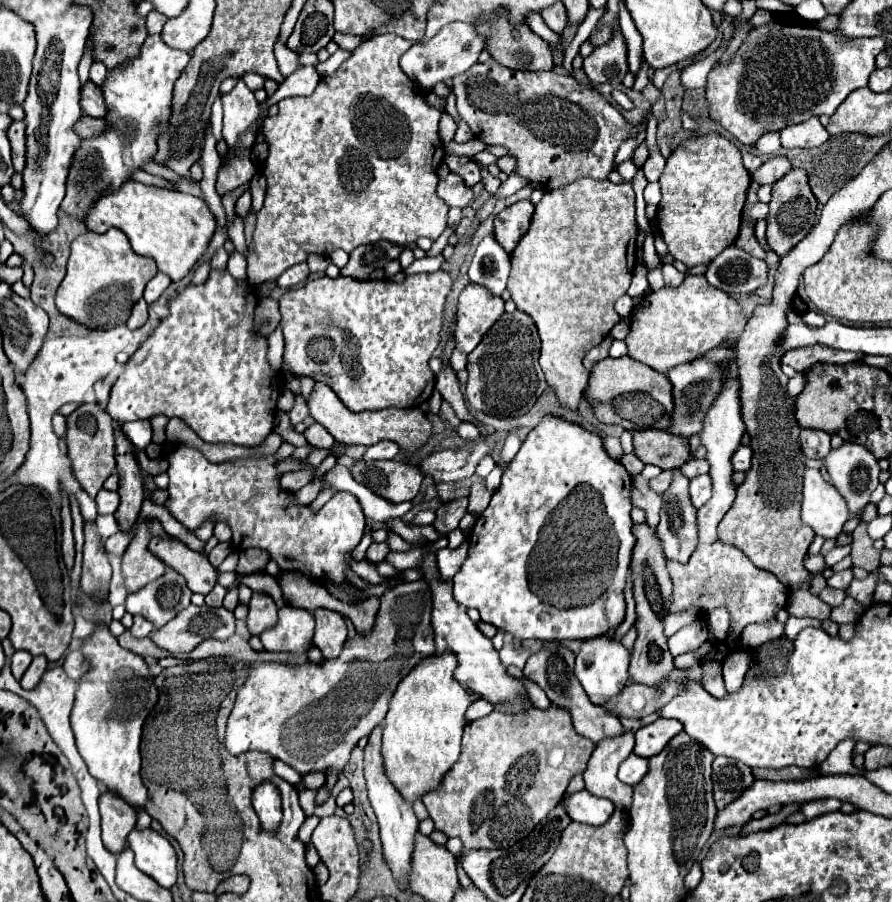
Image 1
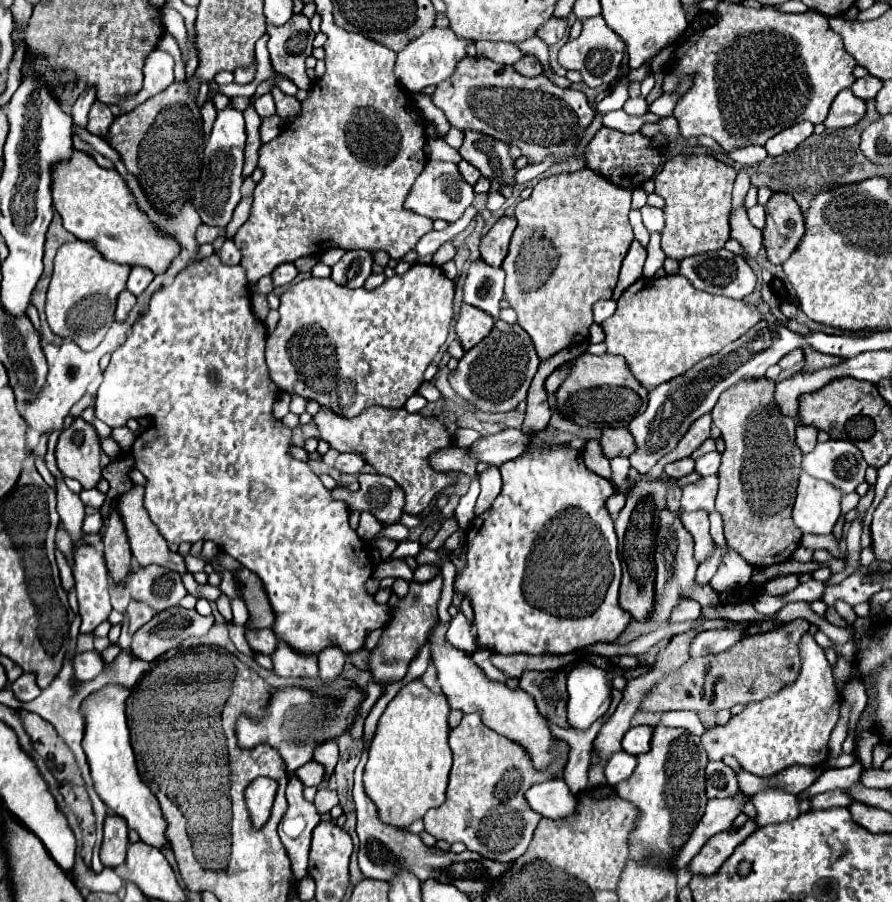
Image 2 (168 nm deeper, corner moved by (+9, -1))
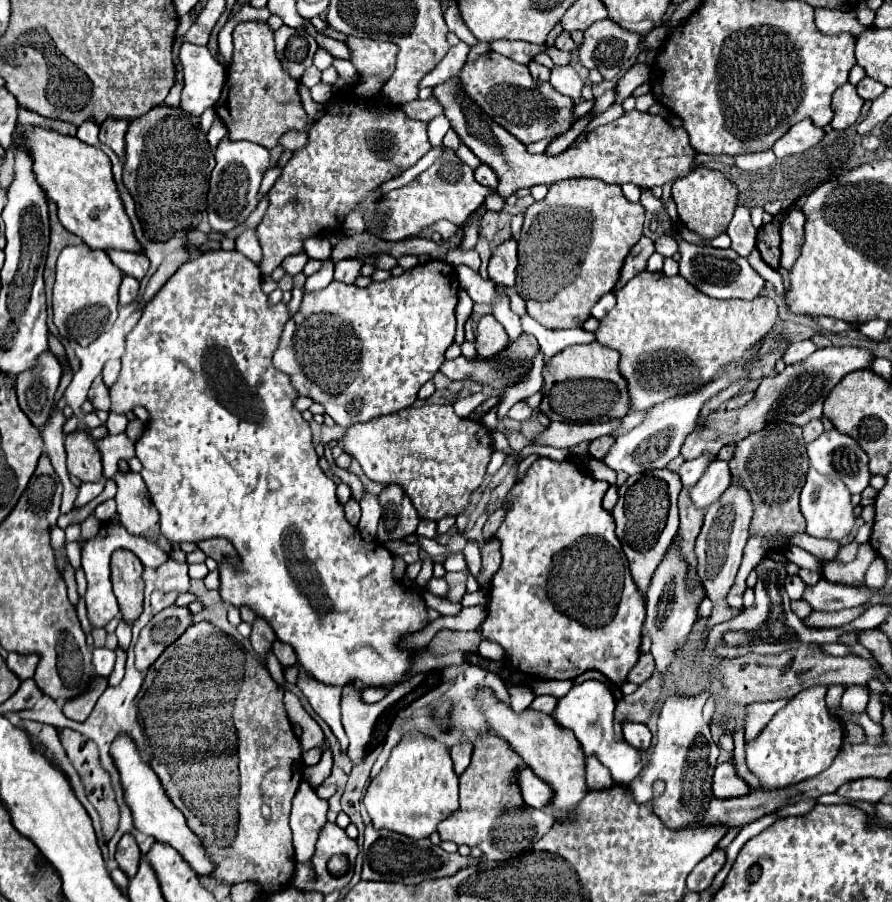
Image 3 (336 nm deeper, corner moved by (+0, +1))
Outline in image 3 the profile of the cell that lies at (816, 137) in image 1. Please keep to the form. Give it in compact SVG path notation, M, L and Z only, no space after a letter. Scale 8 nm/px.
M804 119L796 125L792 125L772 147L774 155L778 159L782 157L790 157L790 155L800 155L806 149L810 149L812 145L818 145L820 139L824 137L824 131L820 127L814 127L812 121Z

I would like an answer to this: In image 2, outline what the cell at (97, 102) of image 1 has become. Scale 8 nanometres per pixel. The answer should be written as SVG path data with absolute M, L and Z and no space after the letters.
M95 101L95 103L91 105L91 111L89 111L87 131L91 131L91 133L95 133L95 135L103 137L103 135L107 133L109 125L113 123L113 119L115 119L115 115L113 115L111 107L107 107L107 105L103 105L103 103L97 103L97 101Z

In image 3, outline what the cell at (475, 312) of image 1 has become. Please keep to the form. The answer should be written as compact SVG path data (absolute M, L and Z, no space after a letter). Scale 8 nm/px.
M484 315L476 329L476 351L484 359L490 359L500 351L504 351L506 347L508 347L508 335L504 333L504 327L492 315Z

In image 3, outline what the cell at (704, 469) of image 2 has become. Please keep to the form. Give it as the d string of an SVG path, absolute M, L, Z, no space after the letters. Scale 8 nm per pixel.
M708 455L698 457L698 459L692 459L692 461L684 461L684 465L682 465L680 471L678 471L682 485L684 485L684 487L692 487L692 485L702 477L702 473L704 473L704 469L708 467L710 461L712 461L712 459L710 459Z

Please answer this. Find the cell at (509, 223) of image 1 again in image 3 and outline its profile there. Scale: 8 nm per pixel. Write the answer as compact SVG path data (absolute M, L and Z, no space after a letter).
M508 239L504 241L492 255L488 265L490 281L494 281L498 287L512 287L516 281L516 241Z

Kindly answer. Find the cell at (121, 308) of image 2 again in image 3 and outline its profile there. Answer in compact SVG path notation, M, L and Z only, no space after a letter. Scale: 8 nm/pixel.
M124 275L124 281L120 285L120 305L128 305L136 299L138 295L138 281L134 277Z

